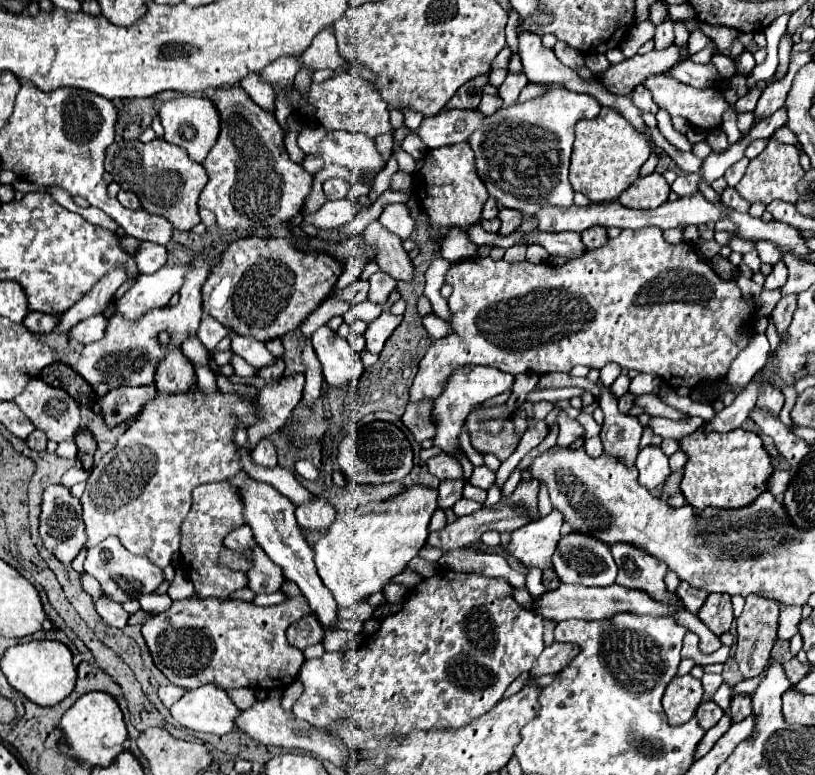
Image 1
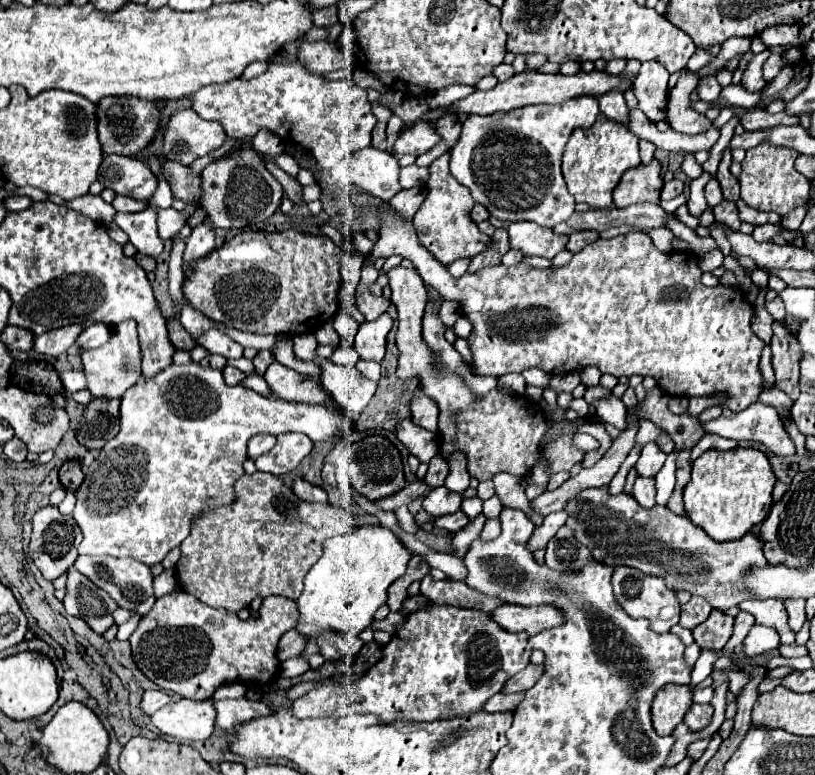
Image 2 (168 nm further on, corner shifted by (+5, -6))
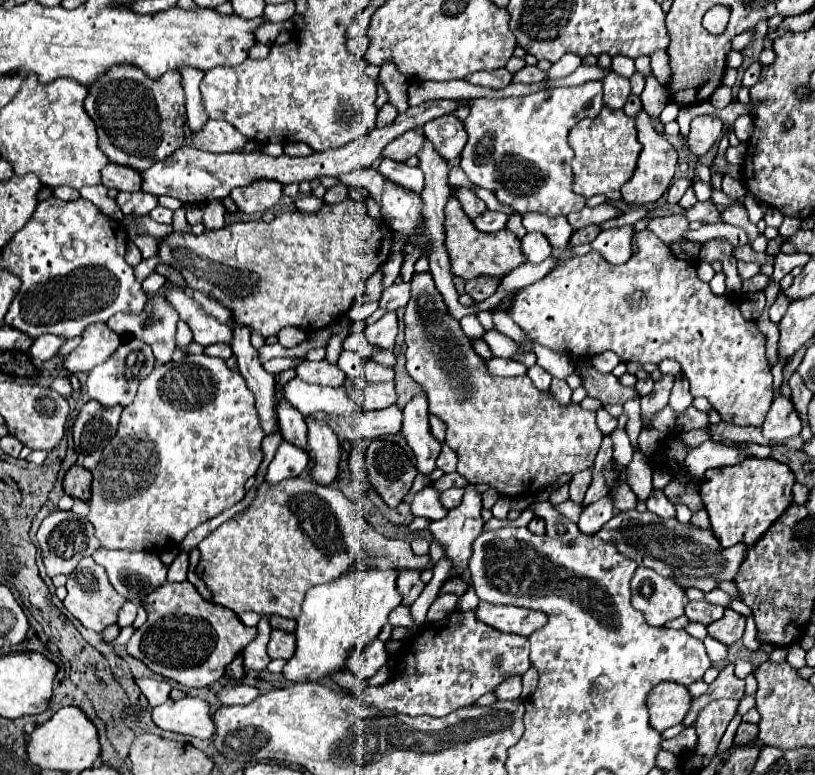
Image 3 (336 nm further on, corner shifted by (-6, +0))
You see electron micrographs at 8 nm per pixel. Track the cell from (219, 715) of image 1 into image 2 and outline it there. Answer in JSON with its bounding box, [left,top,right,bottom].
[152,699,216,741]

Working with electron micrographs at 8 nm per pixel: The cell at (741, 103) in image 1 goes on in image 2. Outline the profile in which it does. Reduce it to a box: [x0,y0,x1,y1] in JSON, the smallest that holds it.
[742,49,772,93]

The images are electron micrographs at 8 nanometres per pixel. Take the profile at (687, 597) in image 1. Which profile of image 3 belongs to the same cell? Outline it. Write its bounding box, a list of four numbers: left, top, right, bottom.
[685,599,723,625]

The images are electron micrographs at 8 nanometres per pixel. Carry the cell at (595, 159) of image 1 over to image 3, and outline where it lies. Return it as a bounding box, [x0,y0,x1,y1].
[569,107,641,201]

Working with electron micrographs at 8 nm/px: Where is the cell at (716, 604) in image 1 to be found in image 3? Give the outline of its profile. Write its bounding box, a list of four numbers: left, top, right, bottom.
[707,609,745,645]

